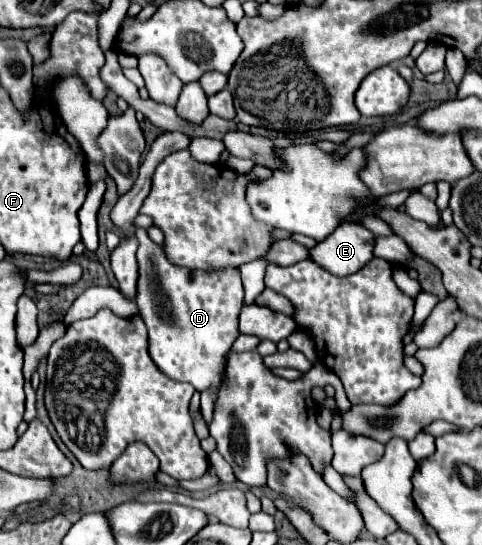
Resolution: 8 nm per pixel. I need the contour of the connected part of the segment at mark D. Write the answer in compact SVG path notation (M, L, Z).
M144 229L136 231L136 237L140 241L138 247L138 265L140 265L140 279L138 279L138 311L146 321L148 327L148 353L156 367L168 375L174 381L186 381L192 383L194 389L204 391L208 387L220 387L224 377L224 361L228 351L232 349L232 343L240 335L238 331L238 315L244 305L244 287L240 281L238 269L224 269L216 273L208 271L190 271L184 267L172 265L164 249L154 245Z

